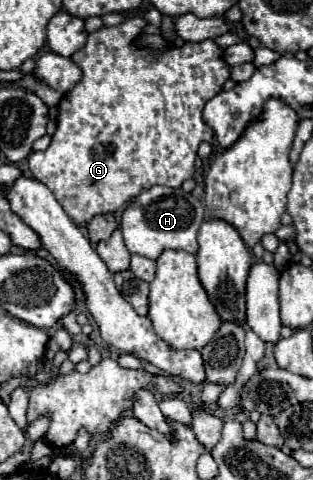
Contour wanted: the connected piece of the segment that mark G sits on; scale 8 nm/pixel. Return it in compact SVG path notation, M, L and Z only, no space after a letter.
M131 17L124 20L124 22L116 27L103 27L96 32L90 32L88 34L88 42L82 50L78 50L76 54L72 54L72 60L82 68L84 76L82 80L68 92L64 94L64 98L60 100L58 104L58 122L56 122L56 132L52 136L52 142L46 150L42 152L32 152L28 162L30 162L30 172L36 180L40 180L42 184L46 184L54 198L58 200L58 204L64 208L64 212L70 216L70 220L76 224L76 226L88 226L88 222L98 216L98 214L106 214L106 212L116 212L116 210L122 210L128 202L136 200L138 194L142 190L148 190L150 186L154 184L162 184L162 186L170 186L170 188L180 188L180 184L188 178L194 176L196 168L194 168L194 160L196 160L196 152L198 152L198 146L200 142L212 142L214 138L214 130L202 120L202 108L204 104L216 96L224 82L230 78L230 66L222 60L222 52L224 48L220 48L214 40L208 39L202 42L184 42L184 46L170 46L166 50L154 50L150 46L138 46L133 40L136 39L142 29L148 24L143 17Z

